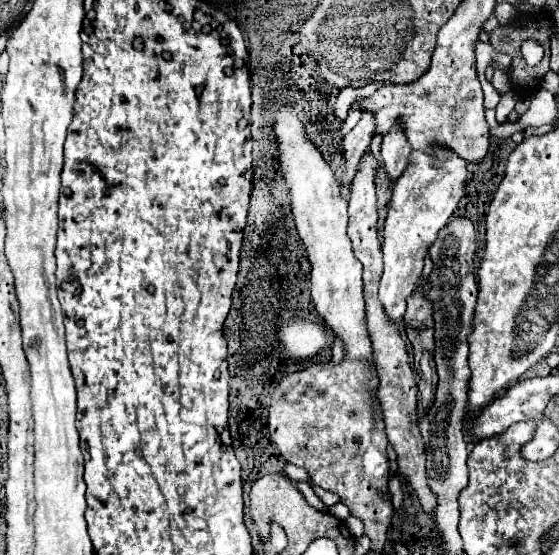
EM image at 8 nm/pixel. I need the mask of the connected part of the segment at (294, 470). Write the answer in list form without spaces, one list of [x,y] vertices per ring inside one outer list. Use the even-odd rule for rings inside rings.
[[[286,463],[284,471],[286,471],[286,473],[294,479],[294,481],[304,481],[304,483],[310,483],[308,473],[306,473],[304,469],[300,469],[300,467],[296,467],[296,465],[292,465],[292,463]]]

